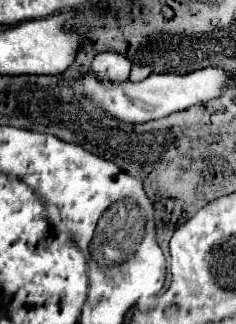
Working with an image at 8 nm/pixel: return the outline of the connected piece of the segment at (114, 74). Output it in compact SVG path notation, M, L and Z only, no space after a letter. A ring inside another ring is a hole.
M99 53L91 63L93 73L101 77L103 81L125 81L131 71L131 61L117 53Z

